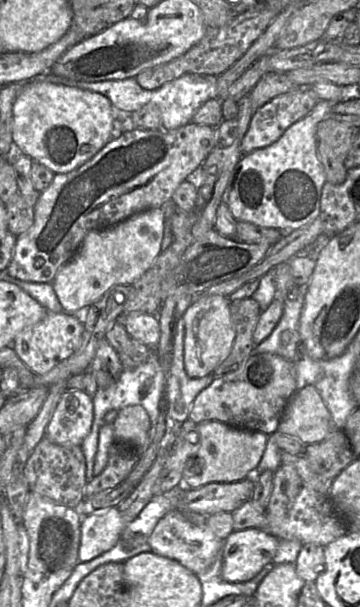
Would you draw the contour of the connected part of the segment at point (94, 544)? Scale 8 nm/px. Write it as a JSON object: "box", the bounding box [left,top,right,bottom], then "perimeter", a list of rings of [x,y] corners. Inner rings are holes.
{"box":[79,507,125,562],"perimeter":[[[109,507],[81,519],[79,562],[90,561],[112,549],[125,528],[117,507]]]}

